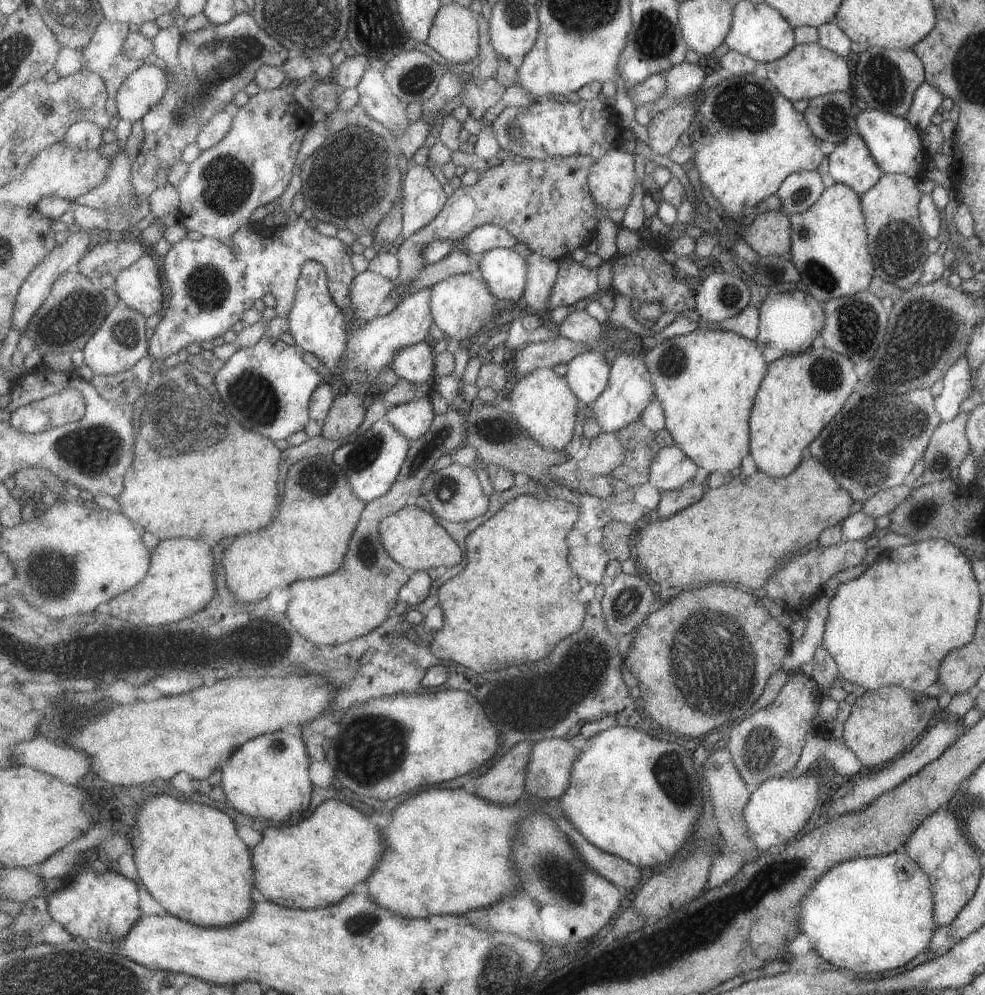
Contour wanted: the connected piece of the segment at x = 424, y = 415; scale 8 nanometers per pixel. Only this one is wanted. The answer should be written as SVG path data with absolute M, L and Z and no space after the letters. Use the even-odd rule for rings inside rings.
M427 396L393 406L386 417L413 442L432 427L436 415L432 400Z

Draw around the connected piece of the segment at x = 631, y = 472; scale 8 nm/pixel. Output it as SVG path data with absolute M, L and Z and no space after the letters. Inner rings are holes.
M639 421L616 430L615 434L624 448L625 460L609 475L633 488L645 484L650 479L652 460L660 449L654 433Z

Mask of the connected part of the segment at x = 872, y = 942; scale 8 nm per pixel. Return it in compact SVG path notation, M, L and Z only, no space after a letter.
M893 851L888 855L859 857L832 866L813 885L799 903L798 932L793 940L787 940L788 957L816 950L818 955L835 969L844 968L853 976L879 976L885 970L907 964L919 952L929 950L935 926L933 899L929 877L907 854Z

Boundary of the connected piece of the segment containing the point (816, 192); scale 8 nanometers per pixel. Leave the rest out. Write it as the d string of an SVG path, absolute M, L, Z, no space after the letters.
M799 171L781 181L775 195L788 218L805 212L821 196L824 187L819 176L817 171Z

